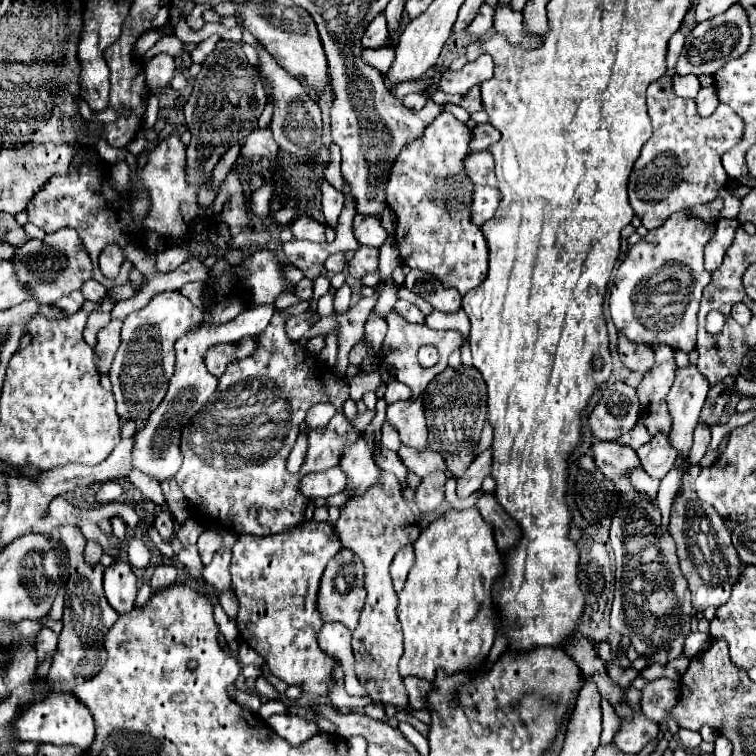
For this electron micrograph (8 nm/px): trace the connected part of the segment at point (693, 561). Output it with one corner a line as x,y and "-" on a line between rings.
691,466
681,480
681,488
673,500
671,506
671,536
675,538
677,544
677,556
679,556
679,564
681,570
689,582
689,590
693,594
693,608
695,610
705,610
709,606
719,608
721,604
725,604
731,596
731,588
733,584
737,584
743,564
737,556
735,546
731,544
731,534
727,532
727,528
723,526
723,520
719,518
719,514
715,514
715,510
711,510
711,506
703,506
703,502
699,502
695,498
695,478
699,476
699,468

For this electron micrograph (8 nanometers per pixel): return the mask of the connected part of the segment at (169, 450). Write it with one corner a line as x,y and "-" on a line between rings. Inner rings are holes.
259,304
259,306
251,306
247,310
243,310
235,320
221,324
221,326
211,326
207,322
201,324
199,330
195,332
187,332
179,338
179,342
175,344
175,352
177,352
177,366
175,366
175,374
171,376
169,382
169,390
163,398
163,402
159,404
159,408
147,418
147,426
143,426
143,430
139,430
137,438
135,438
135,468
147,474
157,476
159,480
171,478
177,474
179,466
181,466
181,454
179,454
179,438
181,438
181,430
183,426
189,422
191,416
195,416
197,410
201,410
207,402
207,398
215,392
217,386
217,378
213,374
207,372
205,362
203,362
203,354
207,352
207,348
211,344
219,344
219,342
235,342
247,334
255,336
261,334
271,316
275,312
273,304

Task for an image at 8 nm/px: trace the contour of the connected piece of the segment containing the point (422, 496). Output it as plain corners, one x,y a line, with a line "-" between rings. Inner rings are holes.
433,472
431,476
423,478
423,482
415,494
415,500
417,500
417,506
421,512
431,512
443,502
445,482
447,482
447,476
443,472

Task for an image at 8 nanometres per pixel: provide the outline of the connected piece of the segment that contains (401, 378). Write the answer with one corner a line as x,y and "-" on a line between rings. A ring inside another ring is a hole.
391,312
387,316
387,324
389,324
389,332
385,336
385,342
383,342
383,350
381,350
381,358
386,360
388,364
395,370
396,379
403,384
407,384
411,390
415,390
415,398
421,396
423,388
439,374
447,368
447,358
453,350
457,350
465,340
461,338
461,334
457,330
431,330
427,328
425,324
411,324
407,322
403,316
-
423,344
435,344
435,348
439,350
439,362
431,368
423,368
419,362
417,362
417,350
419,346

